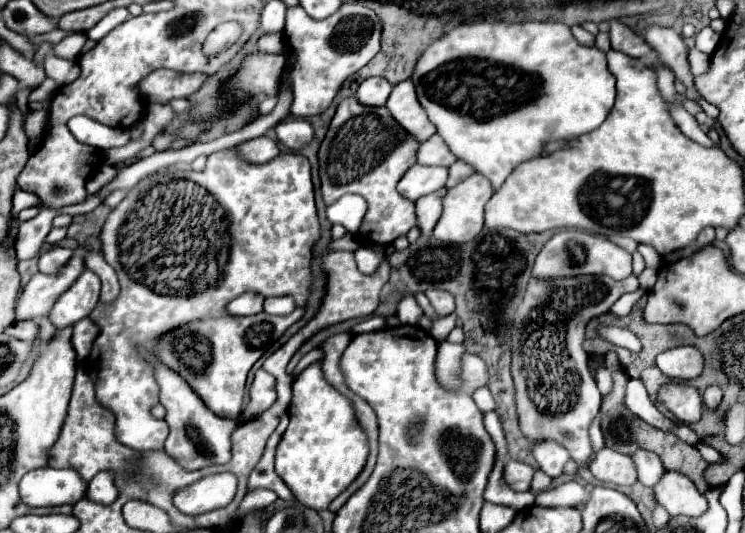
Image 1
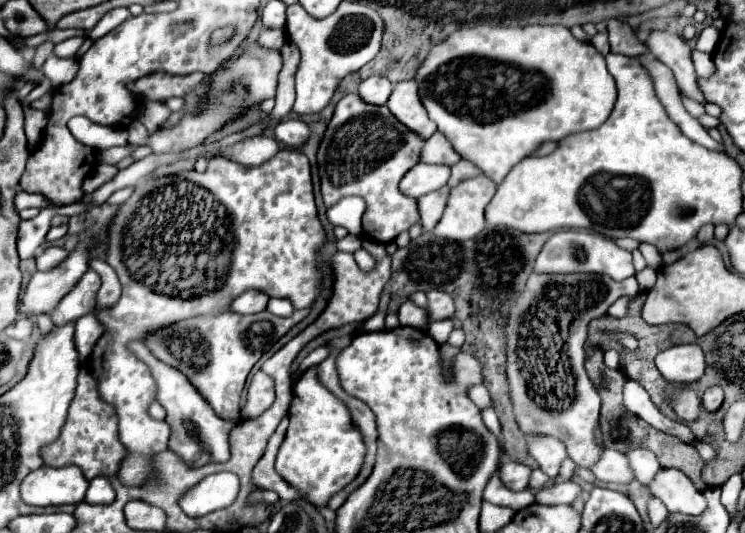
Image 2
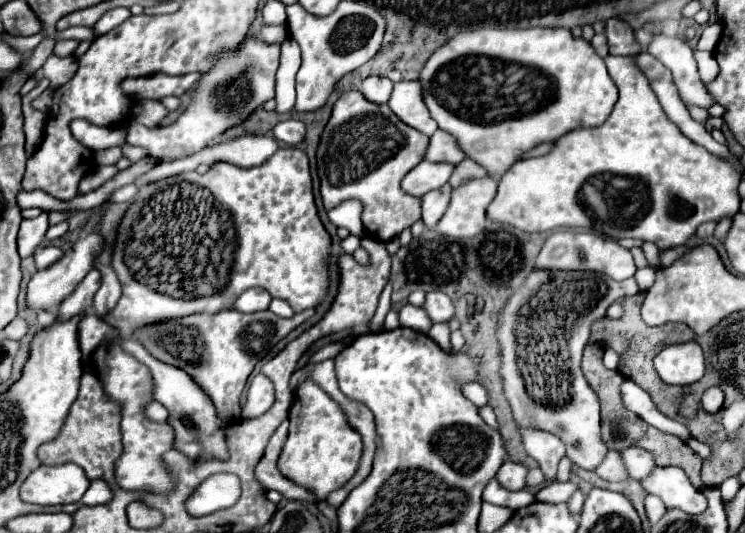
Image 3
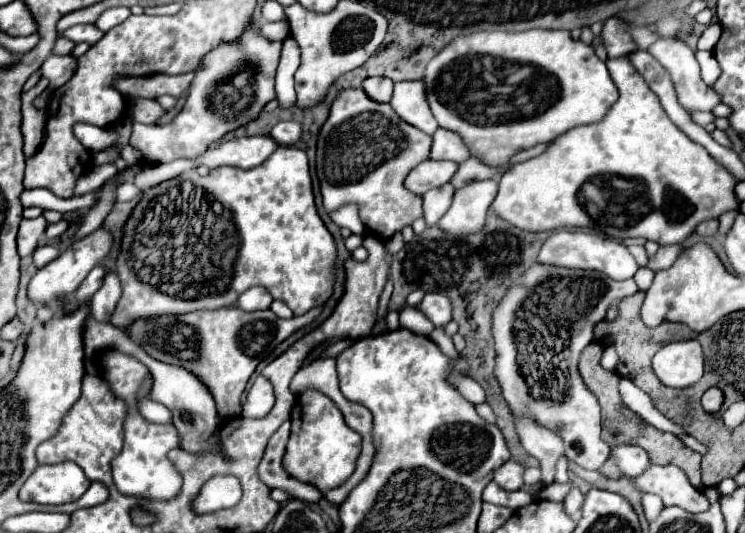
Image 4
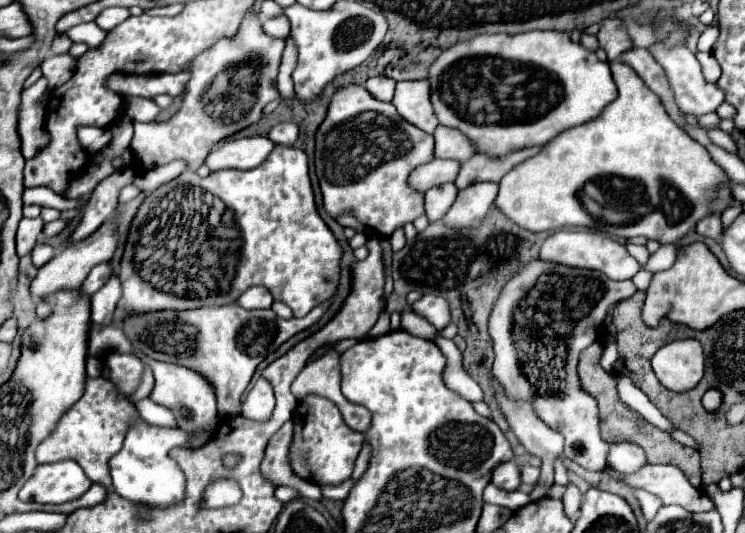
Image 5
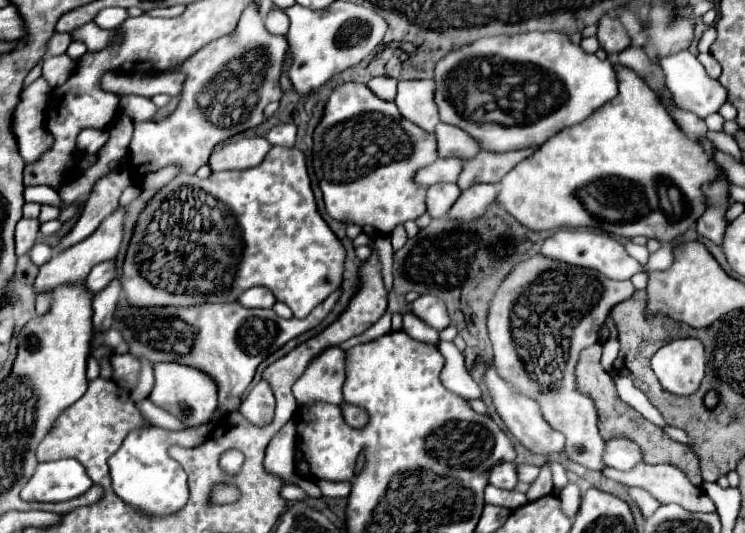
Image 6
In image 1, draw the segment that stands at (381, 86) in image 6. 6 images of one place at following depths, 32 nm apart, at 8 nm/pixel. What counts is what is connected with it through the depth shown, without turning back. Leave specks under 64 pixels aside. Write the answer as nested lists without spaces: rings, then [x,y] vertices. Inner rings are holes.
[[[368,78],[358,86],[356,98],[364,106],[384,106],[390,96],[390,90],[392,86],[390,82],[386,82],[386,78]]]

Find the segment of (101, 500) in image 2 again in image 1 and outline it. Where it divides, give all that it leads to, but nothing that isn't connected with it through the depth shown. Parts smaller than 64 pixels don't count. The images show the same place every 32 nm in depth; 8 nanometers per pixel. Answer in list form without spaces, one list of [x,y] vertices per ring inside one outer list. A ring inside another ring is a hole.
[[[104,470],[104,472],[98,472],[92,482],[90,482],[90,488],[88,488],[88,498],[94,500],[94,502],[102,502],[102,504],[110,504],[112,500],[118,498],[118,486],[114,482],[114,472],[110,470]]]

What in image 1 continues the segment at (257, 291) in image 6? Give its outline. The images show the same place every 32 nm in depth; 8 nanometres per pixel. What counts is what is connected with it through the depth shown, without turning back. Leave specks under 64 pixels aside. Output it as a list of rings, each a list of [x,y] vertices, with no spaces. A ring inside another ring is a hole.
[[[246,292],[238,296],[236,300],[232,300],[230,306],[226,306],[226,312],[230,312],[230,316],[250,316],[250,314],[262,312],[262,306],[264,306],[262,296],[254,292]]]

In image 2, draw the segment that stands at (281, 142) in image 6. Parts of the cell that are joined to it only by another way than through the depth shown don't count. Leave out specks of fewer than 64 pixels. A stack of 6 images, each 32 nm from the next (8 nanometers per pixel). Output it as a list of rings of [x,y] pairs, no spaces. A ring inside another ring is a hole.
[[[298,118],[280,120],[278,126],[274,128],[274,132],[276,132],[276,140],[282,142],[286,148],[300,148],[310,138],[308,124]]]

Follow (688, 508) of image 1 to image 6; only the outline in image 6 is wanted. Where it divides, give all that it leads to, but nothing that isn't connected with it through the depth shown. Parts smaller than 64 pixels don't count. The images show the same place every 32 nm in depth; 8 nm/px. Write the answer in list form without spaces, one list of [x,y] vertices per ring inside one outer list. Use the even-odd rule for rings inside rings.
[[[538,254],[530,260],[520,262],[510,272],[510,276],[498,288],[496,300],[490,306],[490,314],[488,314],[488,332],[494,344],[494,368],[498,370],[498,374],[502,374],[502,378],[506,378],[506,382],[510,382],[514,388],[522,390],[522,394],[538,402],[546,422],[554,430],[566,436],[566,456],[590,470],[602,470],[605,467],[602,458],[605,441],[598,434],[598,426],[596,426],[598,414],[592,398],[576,390],[574,368],[580,350],[600,340],[598,332],[600,326],[606,322],[610,308],[630,298],[632,294],[634,294],[634,286],[630,280],[614,282],[596,270],[568,266]],[[638,464],[634,470],[628,470],[628,472],[620,472],[620,470],[614,470],[614,468],[604,468],[602,472],[604,472],[604,476],[608,476],[608,478],[620,482],[620,484],[638,486],[638,488],[648,490],[648,492],[650,492],[654,498],[658,498],[662,504],[678,503],[690,512],[716,512],[716,506],[709,496],[702,496],[702,488],[696,488],[696,486],[692,485],[688,478],[684,476],[676,466],[670,466],[670,464],[662,464],[662,466]]]

